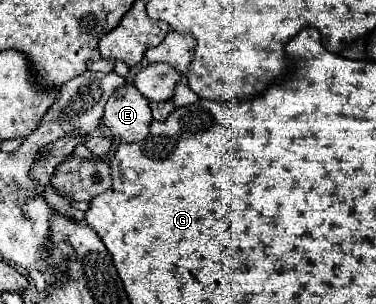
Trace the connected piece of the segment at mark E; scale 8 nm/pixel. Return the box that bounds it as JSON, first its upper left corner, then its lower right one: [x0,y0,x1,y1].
[101,84,153,142]

